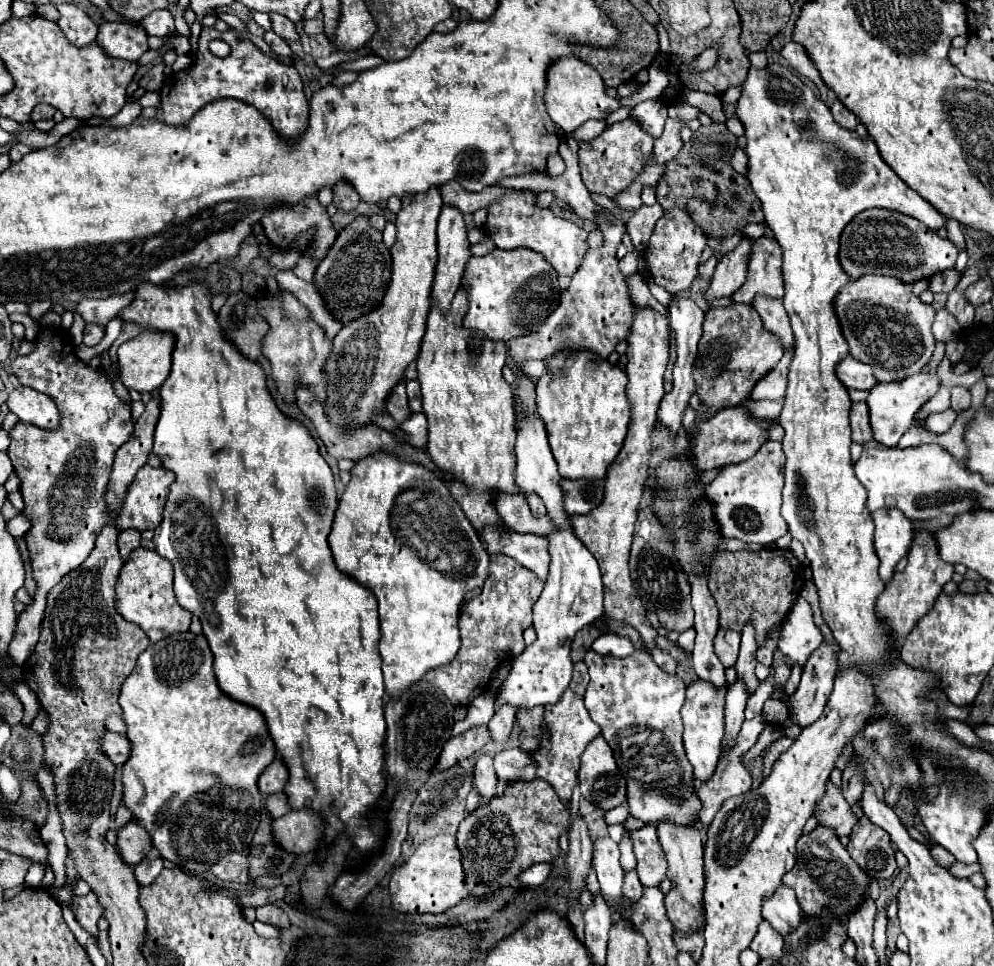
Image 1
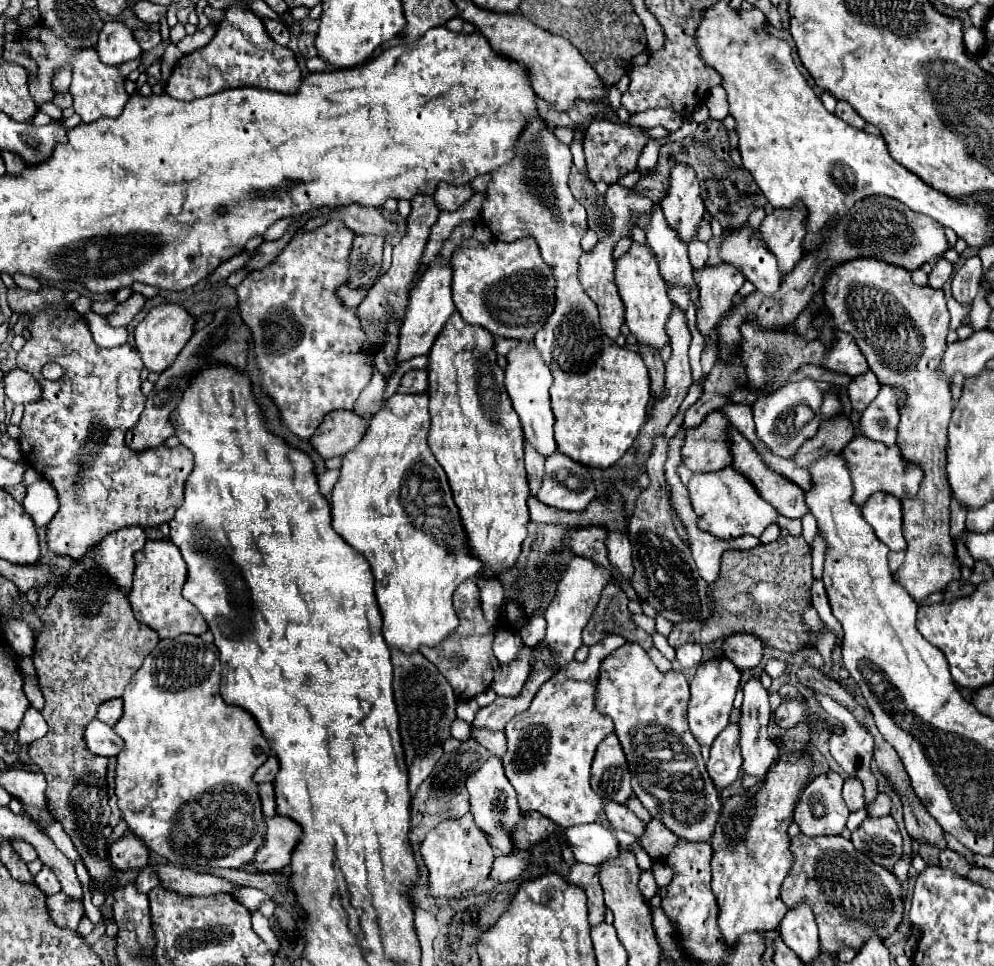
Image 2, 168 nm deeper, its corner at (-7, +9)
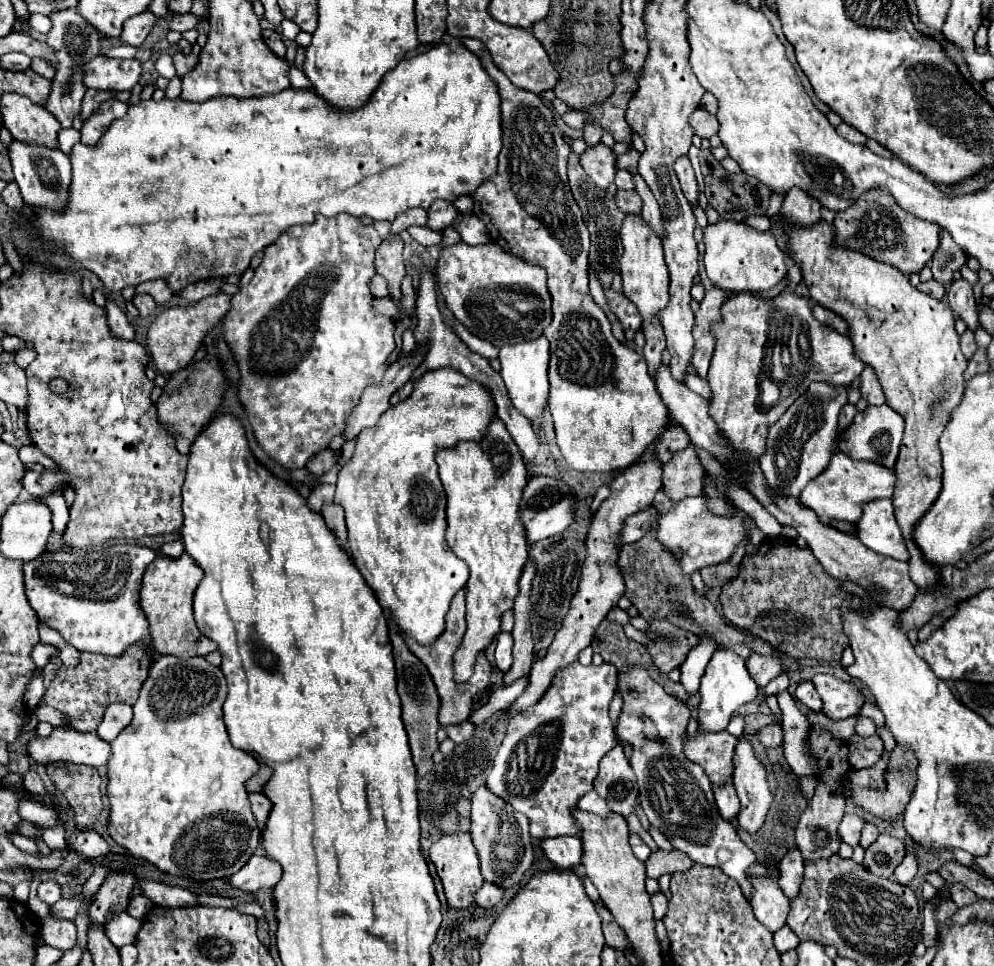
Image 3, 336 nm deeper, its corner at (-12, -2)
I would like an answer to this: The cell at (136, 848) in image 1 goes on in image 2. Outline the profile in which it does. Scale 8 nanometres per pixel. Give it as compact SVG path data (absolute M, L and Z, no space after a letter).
M129 834L109 848L109 858L115 870L141 870L147 866L149 850L137 840L137 836Z

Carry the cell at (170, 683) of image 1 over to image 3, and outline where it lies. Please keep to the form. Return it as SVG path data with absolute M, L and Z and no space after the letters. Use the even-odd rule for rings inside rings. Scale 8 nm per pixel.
M162 655L154 665L150 667L148 679L144 681L144 687L140 691L138 701L134 703L134 719L132 723L110 743L112 747L112 757L108 763L108 797L110 797L110 825L108 831L118 841L128 853L134 857L142 857L156 865L160 871L188 877L194 881L212 881L212 879L228 879L236 871L240 871L246 861L252 857L252 853L260 847L262 843L262 831L252 815L250 801L248 801L248 791L246 791L246 781L254 777L260 769L260 763L256 757L252 757L246 751L236 749L226 733L226 725L222 721L222 701L226 699L226 679L220 667L208 663L204 657L190 657L190 659L178 659L174 655ZM156 711L178 711L178 719L160 719Z

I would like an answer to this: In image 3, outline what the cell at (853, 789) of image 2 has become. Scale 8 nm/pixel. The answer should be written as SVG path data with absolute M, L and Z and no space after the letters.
M846 813L844 819L840 821L840 827L838 827L838 833L842 837L844 843L856 847L858 845L858 839L860 839L860 831L864 827L864 819L860 815L854 815L854 813Z

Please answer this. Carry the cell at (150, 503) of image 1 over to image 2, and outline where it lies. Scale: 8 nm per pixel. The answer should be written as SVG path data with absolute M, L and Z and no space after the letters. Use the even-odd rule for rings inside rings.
M41 286L39 292L23 288L7 288L9 308L17 314L27 314L31 338L17 354L17 366L25 372L31 372L43 388L39 402L25 404L25 414L21 420L21 450L23 460L33 466L45 480L49 480L57 494L61 508L47 526L47 544L49 550L57 554L67 554L73 560L79 560L89 546L97 544L105 534L121 530L127 526L161 526L163 522L173 520L173 514L183 504L183 484L193 470L193 454L185 446L169 448L165 444L157 448L147 448L143 452L133 452L125 444L125 432L133 428L145 408L145 396L141 392L141 356L129 344L117 348L101 348L93 342L89 324L73 304L65 300L65 292L49 286ZM47 362L57 362L63 366L65 376L57 382L43 380L41 368Z

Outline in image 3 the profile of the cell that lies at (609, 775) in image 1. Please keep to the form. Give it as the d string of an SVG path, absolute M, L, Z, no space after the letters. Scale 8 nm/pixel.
M618 743L602 757L600 771L594 779L594 791L608 803L614 813L622 817L632 813L632 805L638 799L638 789L636 775L624 755L622 743Z

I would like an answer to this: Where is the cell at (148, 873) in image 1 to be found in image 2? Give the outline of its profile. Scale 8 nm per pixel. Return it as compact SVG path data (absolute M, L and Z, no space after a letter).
M147 866L147 868L143 868L141 870L141 874L139 874L139 878L135 880L135 886L137 886L137 890L139 892L143 892L143 894L147 894L151 888L155 888L159 882L157 882L157 876L155 876L155 872L153 872L153 868L151 866Z

